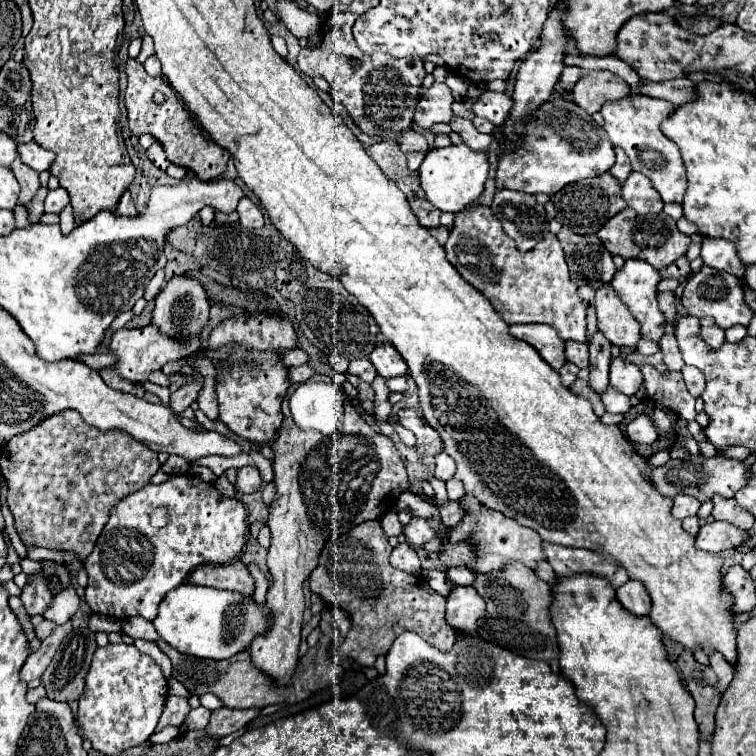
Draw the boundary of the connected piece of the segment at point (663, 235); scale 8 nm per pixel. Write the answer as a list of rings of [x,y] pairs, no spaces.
[[[624,209],[616,213],[600,231],[600,241],[606,245],[606,249],[612,255],[622,255],[624,259],[642,259],[648,261],[654,269],[664,269],[682,255],[686,255],[686,249],[690,245],[690,237],[680,233],[676,227],[676,221],[666,213],[656,215],[636,215],[632,209]]]

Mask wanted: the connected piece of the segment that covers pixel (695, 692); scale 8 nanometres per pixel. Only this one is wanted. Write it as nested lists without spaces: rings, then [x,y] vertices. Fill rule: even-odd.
[[[684,651],[678,657],[678,671],[682,673],[682,683],[696,701],[696,723],[700,737],[710,741],[714,735],[714,713],[720,703],[718,677],[710,665],[702,665],[694,659],[692,651]]]

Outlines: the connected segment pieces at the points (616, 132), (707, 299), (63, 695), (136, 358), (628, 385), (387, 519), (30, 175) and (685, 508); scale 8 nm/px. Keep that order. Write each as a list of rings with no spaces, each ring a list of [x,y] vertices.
[[[630,93],[616,101],[606,101],[602,105],[602,117],[604,117],[604,131],[608,133],[614,147],[620,147],[630,157],[632,169],[644,173],[650,177],[654,189],[660,193],[662,201],[676,201],[682,203],[684,191],[686,191],[686,171],[680,159],[680,151],[676,143],[672,143],[664,133],[660,131],[660,121],[672,113],[674,105],[664,99],[654,99],[646,95]]]
[[[702,267],[700,273],[694,273],[682,293],[682,305],[686,307],[686,311],[698,319],[704,317],[712,317],[716,321],[716,325],[720,325],[722,329],[734,327],[734,325],[744,325],[748,327],[754,311],[746,305],[744,295],[742,295],[742,283],[738,277],[724,273],[724,271],[716,271],[714,267]]]
[[[76,627],[64,637],[64,641],[60,643],[60,649],[56,651],[52,663],[48,665],[48,669],[42,675],[42,683],[46,687],[48,699],[54,699],[54,701],[76,701],[82,695],[84,679],[88,675],[88,669],[90,669],[90,663],[92,663],[92,655],[94,655],[96,649],[98,649],[96,633],[90,631],[88,627]]]
[[[146,325],[142,329],[120,329],[120,331],[116,331],[110,339],[108,349],[118,359],[114,365],[114,371],[118,371],[124,379],[128,379],[132,383],[142,383],[142,381],[148,381],[148,375],[152,371],[162,369],[164,363],[176,361],[188,353],[198,351],[200,339],[196,339],[196,343],[184,343],[184,341],[168,339],[166,335],[160,335],[160,331],[156,331],[156,327]]]
[[[622,357],[612,359],[612,363],[610,363],[610,385],[616,391],[632,397],[638,391],[640,383],[642,383],[640,367],[626,363]]]
[[[386,513],[382,519],[380,519],[380,525],[384,529],[384,533],[390,537],[390,535],[400,535],[402,531],[402,523],[398,521],[398,515],[396,513]]]
[[[20,159],[14,161],[14,165],[12,165],[12,173],[16,175],[16,179],[18,179],[20,187],[22,187],[20,197],[18,197],[18,205],[26,207],[26,205],[32,201],[32,197],[36,195],[36,191],[40,189],[38,173],[32,171],[28,165],[24,165]]]
[[[678,495],[674,497],[674,507],[672,507],[672,515],[676,519],[686,519],[686,517],[692,517],[696,515],[696,511],[700,509],[700,501],[698,499],[692,499],[688,495]]]

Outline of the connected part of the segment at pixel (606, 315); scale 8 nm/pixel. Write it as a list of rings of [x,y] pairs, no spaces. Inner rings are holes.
[[[602,285],[594,297],[598,329],[612,345],[626,345],[636,349],[640,341],[640,325],[624,307],[624,303],[616,297],[610,285]]]

